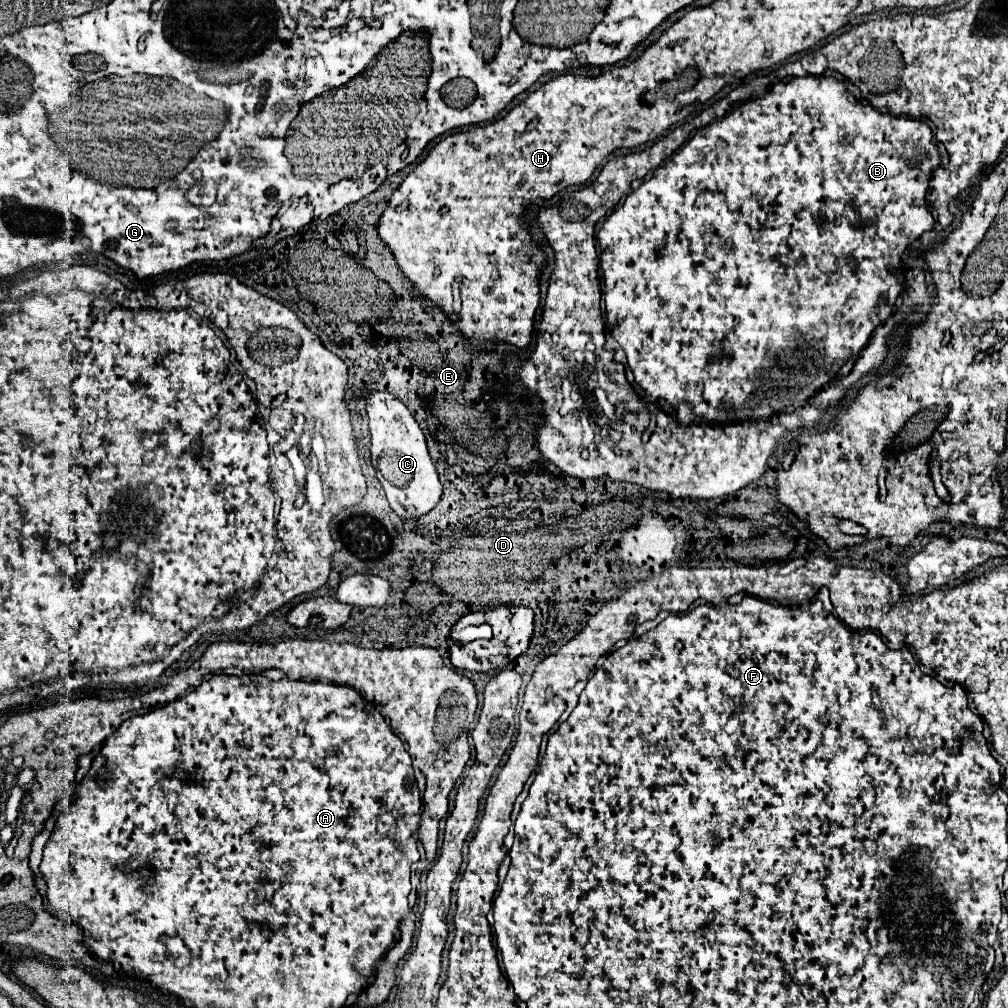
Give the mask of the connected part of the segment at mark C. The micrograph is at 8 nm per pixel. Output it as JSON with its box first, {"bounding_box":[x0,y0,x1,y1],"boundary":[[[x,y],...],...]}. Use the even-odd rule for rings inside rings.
{"bounding_box":[367,392,443,520],"boundary":[[[373,392],[367,398],[367,414],[371,432],[371,464],[377,470],[377,478],[387,492],[393,512],[403,520],[413,520],[431,512],[441,500],[443,490],[419,424],[405,404],[387,392]]]}

